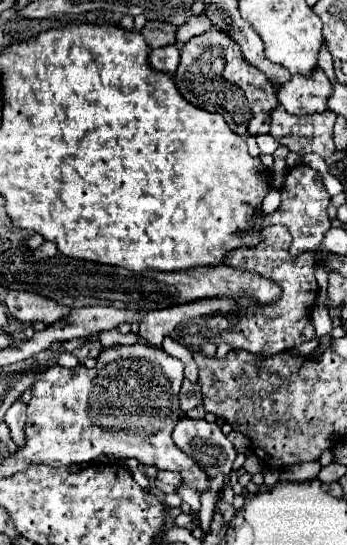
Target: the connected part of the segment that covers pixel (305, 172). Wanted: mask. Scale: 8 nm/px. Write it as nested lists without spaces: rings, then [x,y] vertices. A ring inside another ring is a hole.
[[[295,165],[287,171],[283,187],[281,187],[281,205],[273,213],[257,213],[253,217],[255,229],[263,229],[267,225],[285,225],[293,237],[289,252],[290,255],[299,255],[299,251],[319,251],[321,239],[325,231],[331,227],[329,215],[327,215],[327,205],[329,205],[329,195],[323,187],[323,181],[317,171],[313,171],[307,165]]]

